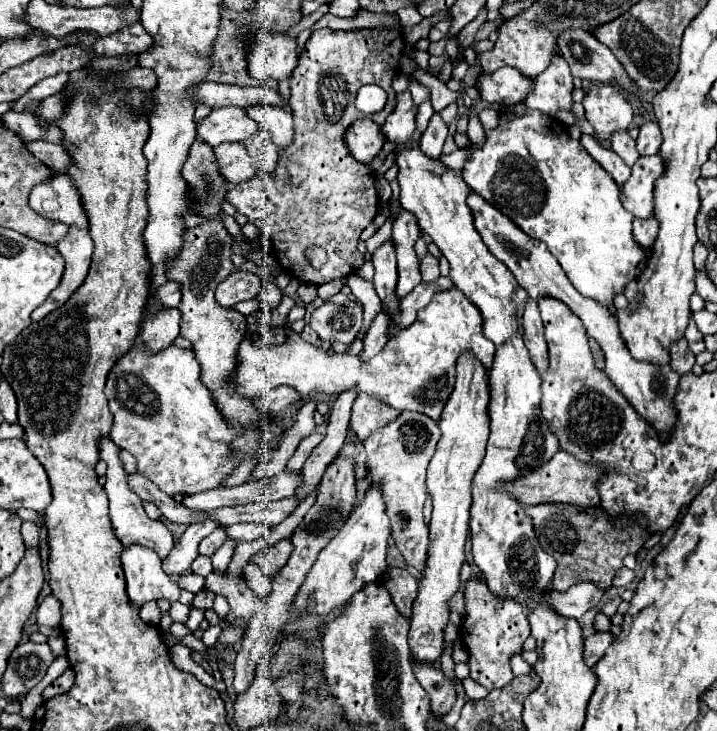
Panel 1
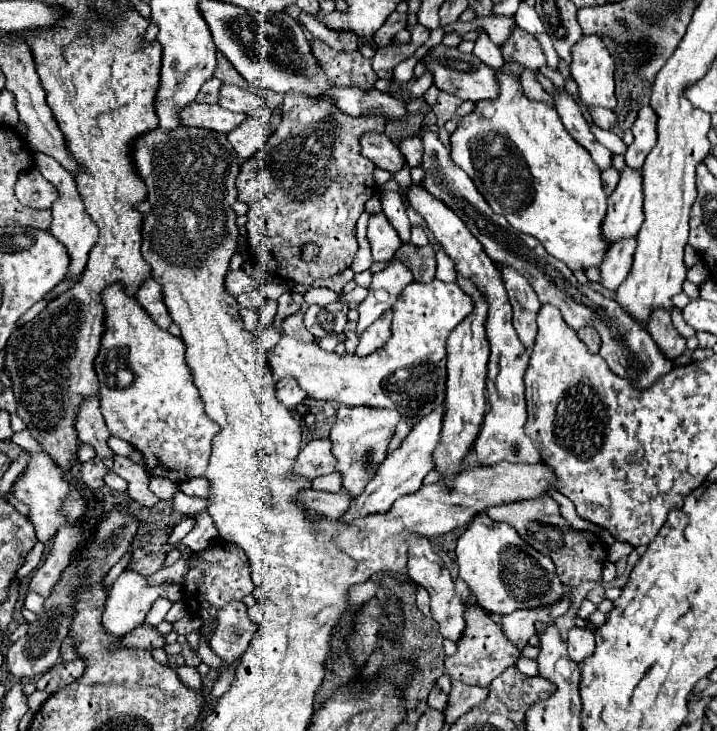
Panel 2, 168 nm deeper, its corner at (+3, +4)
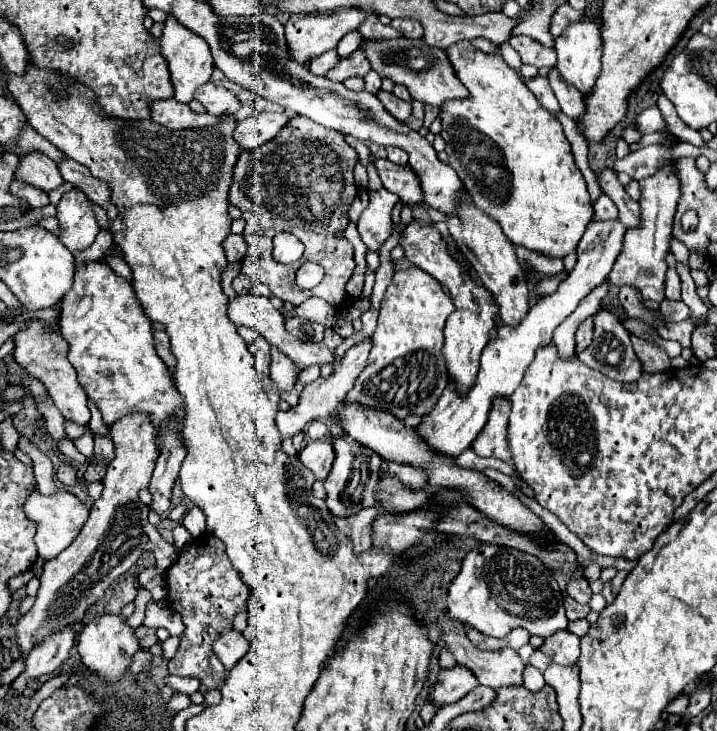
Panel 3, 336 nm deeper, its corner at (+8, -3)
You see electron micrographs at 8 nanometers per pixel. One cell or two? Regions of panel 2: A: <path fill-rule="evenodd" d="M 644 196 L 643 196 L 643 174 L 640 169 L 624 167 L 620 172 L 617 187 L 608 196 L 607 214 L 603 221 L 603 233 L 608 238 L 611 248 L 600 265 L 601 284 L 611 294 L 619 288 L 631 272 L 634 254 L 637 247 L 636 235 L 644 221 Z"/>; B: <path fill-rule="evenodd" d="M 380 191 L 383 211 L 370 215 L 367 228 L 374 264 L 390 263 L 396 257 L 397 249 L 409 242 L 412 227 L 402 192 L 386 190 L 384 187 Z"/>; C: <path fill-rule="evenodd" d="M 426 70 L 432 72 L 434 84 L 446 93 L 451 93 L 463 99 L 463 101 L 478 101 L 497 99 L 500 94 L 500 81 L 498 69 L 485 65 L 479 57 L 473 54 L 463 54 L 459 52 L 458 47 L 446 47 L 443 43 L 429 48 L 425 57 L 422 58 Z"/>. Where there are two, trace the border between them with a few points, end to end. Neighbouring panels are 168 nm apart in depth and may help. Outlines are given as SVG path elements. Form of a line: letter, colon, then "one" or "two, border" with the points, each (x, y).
A: two, border (635, 237), (621, 237), (610, 244)
B: two, border (381, 212), (392, 227), (402, 243)
C: one

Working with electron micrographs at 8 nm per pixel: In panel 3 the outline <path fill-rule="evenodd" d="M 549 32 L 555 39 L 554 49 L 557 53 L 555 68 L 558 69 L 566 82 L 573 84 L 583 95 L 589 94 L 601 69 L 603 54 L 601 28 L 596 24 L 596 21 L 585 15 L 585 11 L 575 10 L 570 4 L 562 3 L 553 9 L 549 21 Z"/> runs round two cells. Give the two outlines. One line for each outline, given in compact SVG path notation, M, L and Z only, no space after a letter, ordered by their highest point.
M568 3L556 5L555 9L553 9L551 20L549 21L550 35L556 39L556 37L560 36L560 33L563 32L564 28L566 28L566 25L583 20L584 18L585 11L575 10L574 7Z
M585 15L583 20L566 25L560 36L556 37L554 49L557 53L555 68L558 69L562 78L578 88L583 95L589 94L598 79L603 54L601 28L596 21Z

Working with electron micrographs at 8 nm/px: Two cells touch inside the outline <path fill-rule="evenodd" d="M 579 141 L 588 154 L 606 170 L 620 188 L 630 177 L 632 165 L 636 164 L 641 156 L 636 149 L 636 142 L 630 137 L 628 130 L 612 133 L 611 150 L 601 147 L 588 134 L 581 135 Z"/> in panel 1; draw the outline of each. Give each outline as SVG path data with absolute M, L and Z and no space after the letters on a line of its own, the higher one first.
M619 130L619 132L612 133L611 137L612 149L623 159L626 165L632 167L640 158L640 154L636 149L636 142L628 134L628 130Z
M583 134L579 141L588 154L612 177L616 185L622 188L630 177L631 167L626 165L615 151L601 147L591 135Z

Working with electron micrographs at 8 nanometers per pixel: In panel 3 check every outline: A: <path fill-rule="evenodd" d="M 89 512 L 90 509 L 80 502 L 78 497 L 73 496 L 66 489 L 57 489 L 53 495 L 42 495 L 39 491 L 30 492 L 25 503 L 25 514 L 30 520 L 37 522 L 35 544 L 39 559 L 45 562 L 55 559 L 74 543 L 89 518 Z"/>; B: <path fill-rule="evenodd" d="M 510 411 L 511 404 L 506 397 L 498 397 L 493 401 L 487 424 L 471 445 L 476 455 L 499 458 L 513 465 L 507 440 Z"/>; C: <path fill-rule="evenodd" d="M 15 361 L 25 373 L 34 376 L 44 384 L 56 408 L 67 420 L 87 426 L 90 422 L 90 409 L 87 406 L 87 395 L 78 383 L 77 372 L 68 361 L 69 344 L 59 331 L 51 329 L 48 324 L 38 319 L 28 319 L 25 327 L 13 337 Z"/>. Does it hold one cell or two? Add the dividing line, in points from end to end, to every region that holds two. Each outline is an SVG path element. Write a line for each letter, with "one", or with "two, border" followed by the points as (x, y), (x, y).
A: one
B: one
C: one

